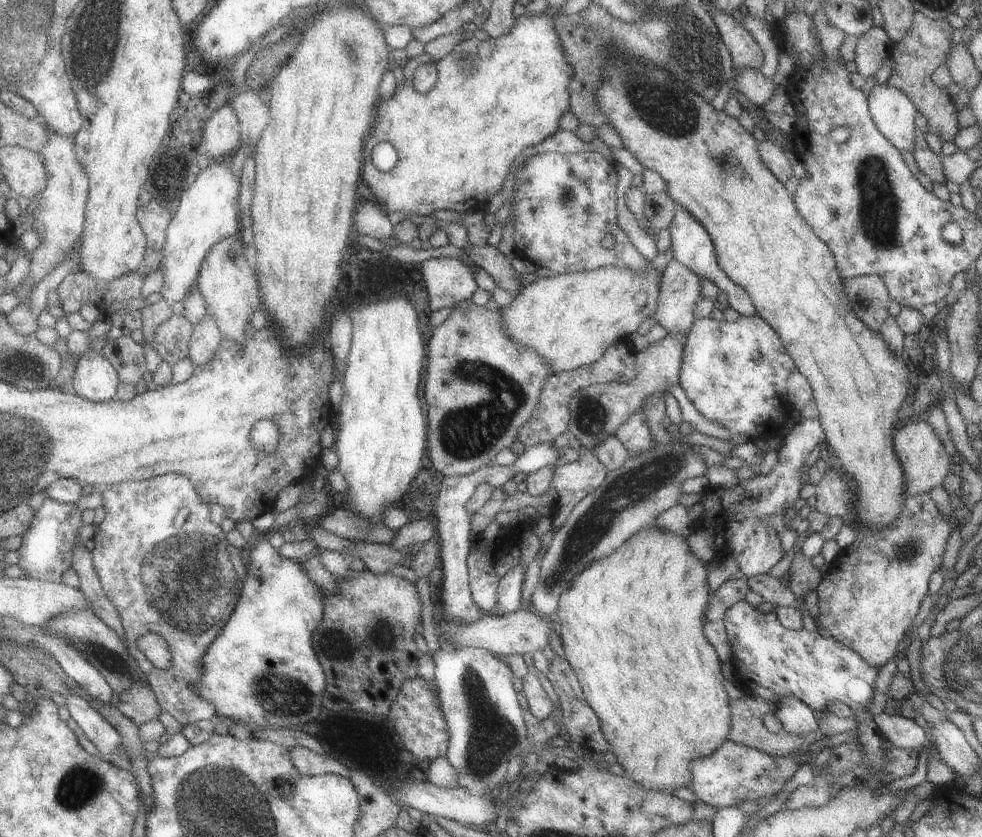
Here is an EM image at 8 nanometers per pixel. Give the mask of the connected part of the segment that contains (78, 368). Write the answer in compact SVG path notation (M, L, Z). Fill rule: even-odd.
M88 349L74 365L72 389L75 394L93 402L114 399L120 380L100 351Z

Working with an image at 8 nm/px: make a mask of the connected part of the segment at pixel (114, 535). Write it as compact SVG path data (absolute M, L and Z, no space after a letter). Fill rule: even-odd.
M163 473L142 481L121 481L106 486L101 496L105 515L95 525L94 548L90 553L104 595L119 613L128 654L139 665L160 710L173 716L181 727L197 720L209 720L214 714L213 705L198 697L192 686L202 673L200 658L204 650L219 634L239 600L245 577L243 551L231 546L226 532L211 522L208 504L201 500L191 481L182 474ZM146 632L158 634L165 640L171 655L171 666L167 669L157 669L135 646L135 640Z

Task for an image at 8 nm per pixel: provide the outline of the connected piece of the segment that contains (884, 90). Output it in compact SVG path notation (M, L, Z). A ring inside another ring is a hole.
M876 83L872 86L866 96L870 117L875 123L877 130L887 137L888 141L901 152L907 150L912 152L914 132L917 130L914 125L916 112L915 105L903 94L902 90L892 87L889 83Z

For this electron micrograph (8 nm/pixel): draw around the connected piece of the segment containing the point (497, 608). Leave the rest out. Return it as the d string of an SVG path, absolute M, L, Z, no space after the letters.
M518 564L506 572L502 572L496 588L496 603L489 615L500 617L519 609L521 584L525 569Z

